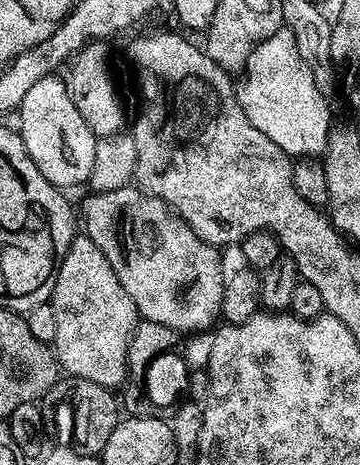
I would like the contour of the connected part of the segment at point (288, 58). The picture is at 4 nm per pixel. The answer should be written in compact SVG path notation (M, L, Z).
M280 27L277 33L273 33L273 37L255 44L241 68L241 74L243 76L237 79L235 88L241 109L245 109L245 117L249 117L251 124L261 129L261 133L265 133L265 137L269 137L273 145L277 145L286 155L292 157L319 157L326 152L327 136L333 130L331 111L327 108L329 101L317 91L313 73L309 65L301 59L297 42L288 27Z

